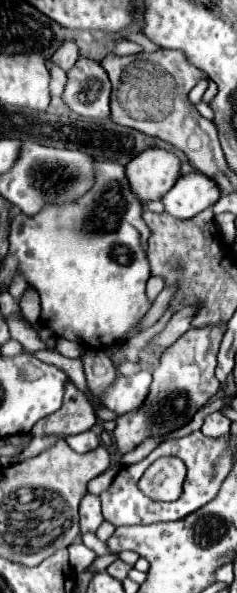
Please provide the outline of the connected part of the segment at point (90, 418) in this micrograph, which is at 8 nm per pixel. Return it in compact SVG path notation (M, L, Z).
M69 380L65 384L65 400L61 404L61 410L45 416L33 426L33 436L45 436L45 434L79 434L89 430L95 424L95 410L87 396L75 388L75 384Z

